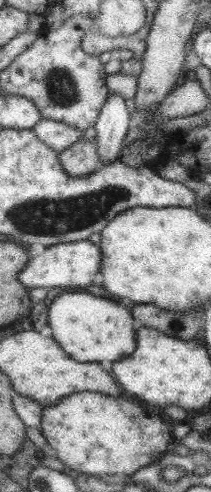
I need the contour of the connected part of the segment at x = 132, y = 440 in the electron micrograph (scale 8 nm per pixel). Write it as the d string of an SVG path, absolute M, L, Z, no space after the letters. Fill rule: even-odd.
M93 392L69 394L55 406L43 408L41 416L41 434L57 452L57 458L85 474L130 476L141 466L157 462L171 442L169 426L129 398L109 398Z

